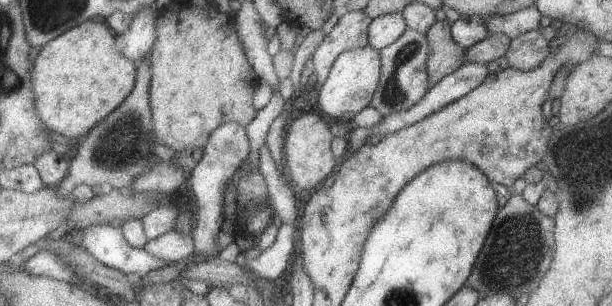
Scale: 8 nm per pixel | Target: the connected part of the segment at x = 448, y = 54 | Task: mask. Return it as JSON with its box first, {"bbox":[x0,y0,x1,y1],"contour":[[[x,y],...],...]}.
{"bbox":[425,20,463,88],"contour":[[[449,20],[435,21],[425,32],[427,38],[427,88],[432,88],[443,76],[454,72],[463,62],[463,48],[451,37]]]}

